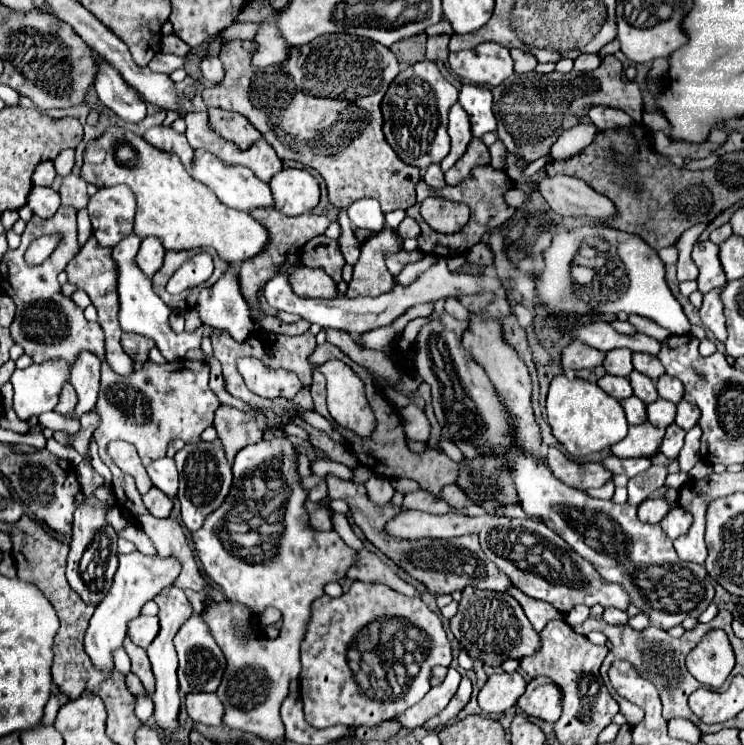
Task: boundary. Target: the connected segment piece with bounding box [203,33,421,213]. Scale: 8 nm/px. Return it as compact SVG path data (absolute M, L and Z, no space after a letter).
M321 35L305 47L291 47L289 59L285 59L283 65L257 69L251 63L255 49L257 47L253 41L229 41L221 49L219 59L225 67L225 79L223 83L203 91L205 105L245 115L249 123L263 133L265 141L277 151L281 159L293 159L317 169L327 183L329 201L335 207L347 209L357 199L375 197L381 203L383 213L409 209L415 203L415 185L421 181L421 175L417 167L401 163L395 151L391 151L391 147L385 143L379 109L389 83L399 73L399 61L395 53L381 43L357 35Z

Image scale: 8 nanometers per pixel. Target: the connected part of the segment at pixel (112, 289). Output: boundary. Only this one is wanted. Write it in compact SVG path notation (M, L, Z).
M91 235L89 241L83 245L79 253L65 267L68 276L68 282L81 287L93 301L97 315L99 315L99 325L105 331L105 359L107 365L117 373L117 375L131 375L133 373L133 361L127 357L127 353L121 349L119 345L119 337L121 337L121 327L117 321L117 311L119 311L119 299L117 299L117 271L115 271L115 263L111 259L111 249L109 247L101 247L97 243L97 239Z

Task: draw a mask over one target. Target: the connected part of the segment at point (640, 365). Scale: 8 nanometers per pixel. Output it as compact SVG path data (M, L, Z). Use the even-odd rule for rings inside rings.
M633 353L633 367L653 381L657 381L665 373L661 361L653 355L647 355L647 353Z

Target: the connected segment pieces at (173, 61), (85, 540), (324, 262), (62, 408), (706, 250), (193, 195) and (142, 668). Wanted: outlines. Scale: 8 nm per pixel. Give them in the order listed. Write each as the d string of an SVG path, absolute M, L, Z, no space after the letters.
M157 53L153 57L153 61L149 61L149 69L171 75L177 69L183 69L185 61L189 61L189 57L179 57L179 55L171 55L171 53Z
M85 499L81 509L77 509L73 523L71 551L67 557L67 581L87 605L101 603L101 599L109 593L113 575L117 571L117 533L105 521L105 507L107 505L97 499Z
M319 235L305 243L301 249L301 259L307 267L323 269L336 283L342 281L342 269L346 262L341 249L337 247L337 241Z
M65 385L61 391L61 401L53 411L59 415L73 415L75 407L77 407L77 393L71 385Z
M709 239L707 241L699 241L693 247L693 261L695 261L697 269L699 269L697 285L699 285L701 293L707 293L707 291L727 283L717 253L719 253L719 247L713 241L709 241Z
M109 127L99 139L89 141L81 175L97 187L125 183L137 197L135 233L143 237L159 237L169 251L189 251L197 247L215 247L217 255L227 263L243 263L265 251L269 243L267 229L249 213L225 207L201 181L195 181L181 159L173 153L149 147L139 135L121 127Z
M129 637L123 641L123 649L131 657L131 673L135 673L141 679L145 690L152 695L155 690L155 677L152 673L151 663L147 659L145 649L141 649L135 643L131 643Z

